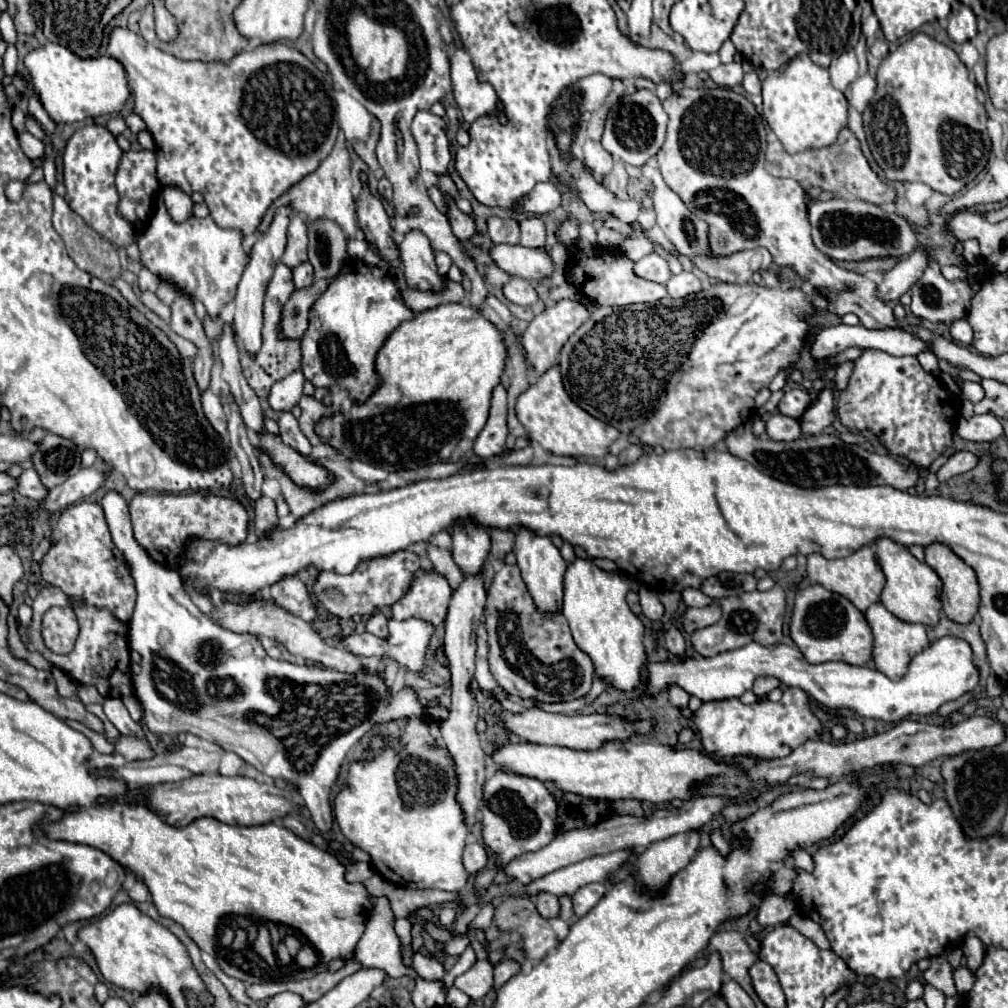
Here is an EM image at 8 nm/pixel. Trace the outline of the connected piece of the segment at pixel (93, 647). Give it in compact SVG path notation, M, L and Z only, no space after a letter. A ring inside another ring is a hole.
M42 587L38 597L32 601L32 623L30 627L22 627L18 623L18 633L24 641L24 645L30 649L30 651L38 651L50 665L62 669L66 675L70 675L70 679L74 683L80 683L80 685L92 685L98 689L98 693L102 697L128 697L128 695L134 695L132 693L132 671L130 671L130 649L128 649L128 625L124 621L118 621L108 609L104 607L92 607L92 605L74 605L72 599L60 591L58 587ZM50 607L72 607L76 617L78 617L78 623L80 623L80 635L76 639L76 647L68 653L68 655L58 655L58 653L52 653L44 641L42 641L42 635L40 635L40 623L42 623L42 615L50 609Z

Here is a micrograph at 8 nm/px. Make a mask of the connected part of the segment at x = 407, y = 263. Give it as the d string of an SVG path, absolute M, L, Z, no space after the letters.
M408 231L404 235L404 241L398 245L398 251L400 251L404 279L410 289L438 291L444 287L444 277L438 275L436 271L430 241L422 231Z

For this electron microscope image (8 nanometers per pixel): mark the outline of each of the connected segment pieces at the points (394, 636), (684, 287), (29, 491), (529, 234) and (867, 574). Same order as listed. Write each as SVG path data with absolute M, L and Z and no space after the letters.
M410 617L410 619L404 619L404 621L396 621L396 619L390 619L388 621L388 637L382 639L382 637L376 637L368 631L364 633L356 633L356 635L348 635L348 637L342 637L340 643L350 649L352 653L360 655L360 657L392 657L394 661L398 661L400 665L412 669L412 671L420 671L422 665L424 665L424 655L428 651L428 643L430 643L430 637L432 637L432 623L420 619L420 617Z
M682 271L680 275L674 275L674 277L668 279L666 289L668 289L668 295L674 297L674 299L686 297L690 293L698 293L700 291L700 279L690 271Z
M26 469L18 477L18 493L26 495L30 499L36 499L36 501L44 501L48 495L48 487L42 485L42 481L34 469Z
M528 217L520 221L520 245L542 247L544 241L546 241L546 229L538 217Z
M864 545L860 549L856 549L852 555L848 557L840 557L840 559L826 559L820 553L810 553L806 555L806 571L812 583L818 583L822 587L826 587L832 593L838 593L846 599L850 599L856 609L866 611L872 603L880 601L880 593L884 587L884 573L880 571L880 565L876 561L876 551L872 545Z

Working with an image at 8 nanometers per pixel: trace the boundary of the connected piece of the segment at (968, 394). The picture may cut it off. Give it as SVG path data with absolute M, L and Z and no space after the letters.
M964 381L961 388L961 394L973 404L981 401L985 396L985 392L981 385L972 381Z

